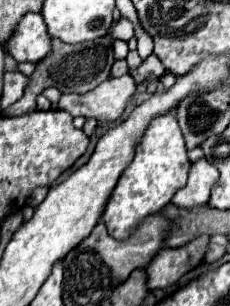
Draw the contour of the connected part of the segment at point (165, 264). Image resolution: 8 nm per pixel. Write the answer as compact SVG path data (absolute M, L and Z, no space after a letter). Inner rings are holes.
M198 236L180 248L162 248L156 258L148 264L148 286L150 290L168 288L176 284L186 272L202 264L208 250L210 236Z

